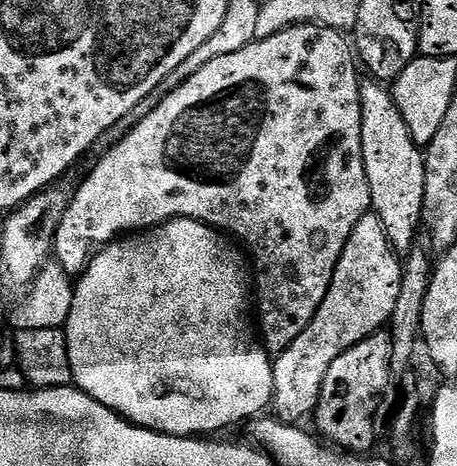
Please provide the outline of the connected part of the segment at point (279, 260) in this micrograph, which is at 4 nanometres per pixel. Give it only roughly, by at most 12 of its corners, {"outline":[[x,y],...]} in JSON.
{"outline":[[316,24],[203,63],[72,191],[80,276],[172,218],[253,253],[270,355],[371,210]]}

